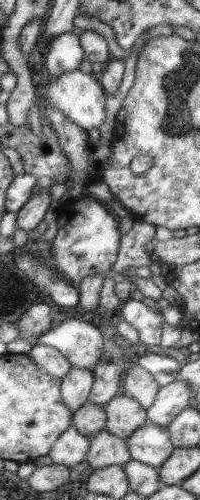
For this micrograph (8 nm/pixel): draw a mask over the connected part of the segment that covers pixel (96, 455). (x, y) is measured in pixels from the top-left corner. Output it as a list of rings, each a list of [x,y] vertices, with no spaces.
[[[100,429],[89,438],[89,450],[85,460],[93,469],[102,469],[108,465],[122,466],[130,461],[131,455],[124,439],[114,437],[106,429]]]

